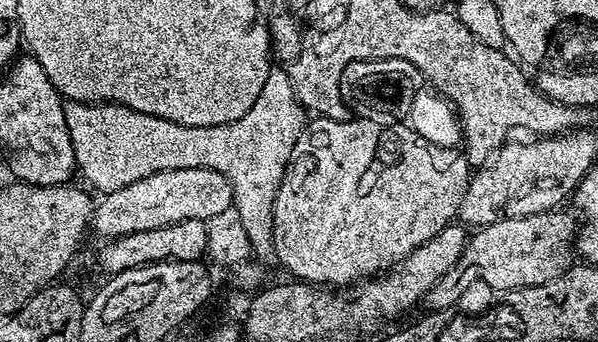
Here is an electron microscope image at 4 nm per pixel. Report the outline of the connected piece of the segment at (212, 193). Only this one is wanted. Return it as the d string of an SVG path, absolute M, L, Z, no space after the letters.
M180 168L156 172L103 193L97 199L92 219L92 230L102 240L128 236L132 232L148 232L152 228L164 228L180 220L208 219L224 212L234 204L232 184L220 172L208 168Z

